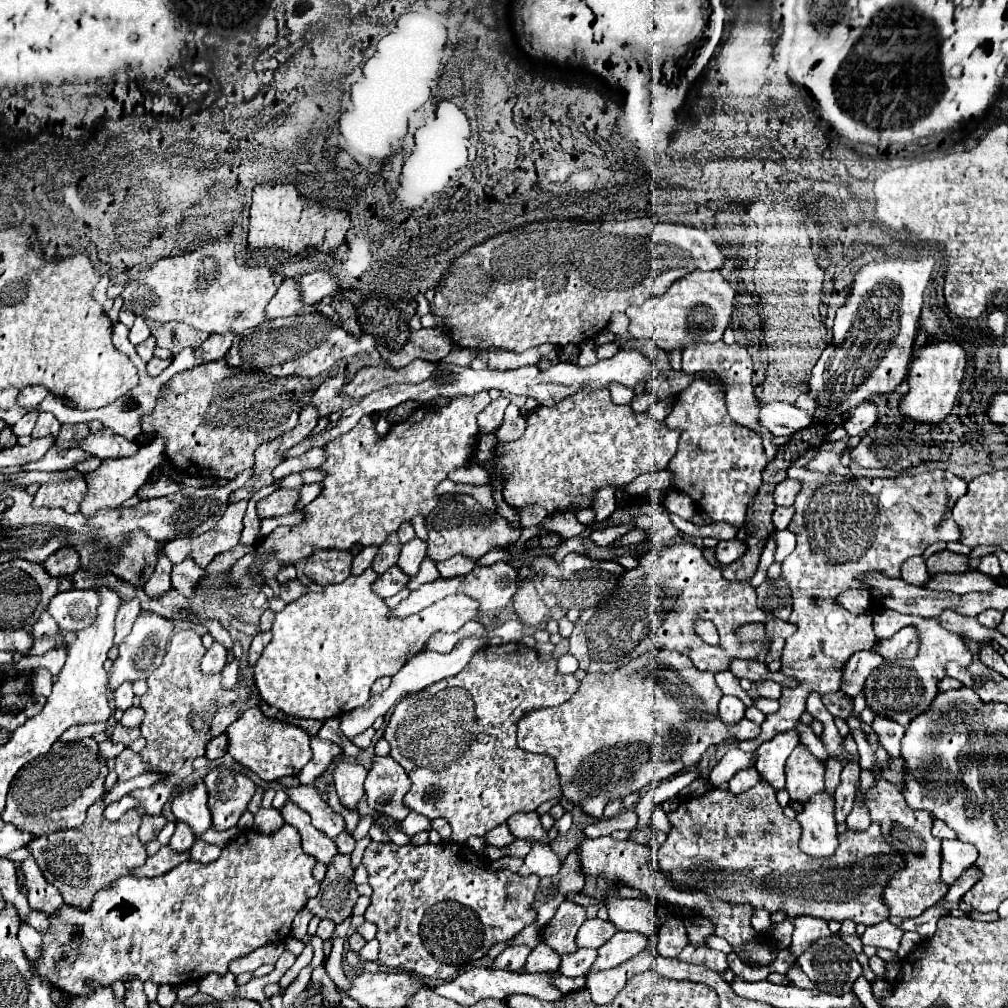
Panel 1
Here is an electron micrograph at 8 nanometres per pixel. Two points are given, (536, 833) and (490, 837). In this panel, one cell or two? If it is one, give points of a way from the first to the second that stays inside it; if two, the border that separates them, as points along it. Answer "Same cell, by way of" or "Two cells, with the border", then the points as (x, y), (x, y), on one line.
Two cells, with the border (506, 823), (509, 825), (511, 834), (514, 835), (515, 839)

